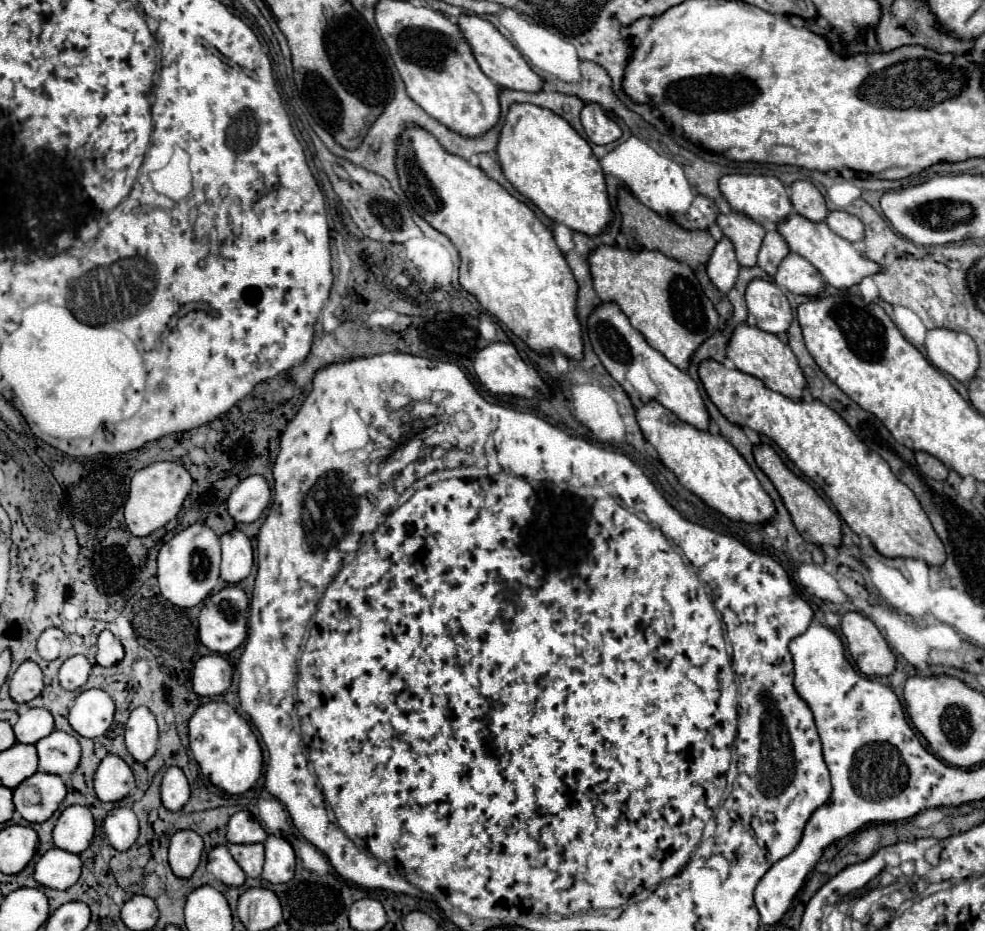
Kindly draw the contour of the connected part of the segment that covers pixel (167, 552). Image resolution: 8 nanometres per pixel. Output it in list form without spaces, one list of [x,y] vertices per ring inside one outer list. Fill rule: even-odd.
[[[191,525],[185,531],[177,533],[171,541],[167,541],[157,557],[157,579],[161,595],[177,605],[177,607],[195,607],[199,605],[207,595],[211,595],[219,583],[219,561],[221,561],[221,549],[219,549],[219,537],[207,527],[207,525]]]

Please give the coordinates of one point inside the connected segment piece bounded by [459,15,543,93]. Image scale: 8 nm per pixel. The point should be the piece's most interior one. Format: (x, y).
(499, 60)

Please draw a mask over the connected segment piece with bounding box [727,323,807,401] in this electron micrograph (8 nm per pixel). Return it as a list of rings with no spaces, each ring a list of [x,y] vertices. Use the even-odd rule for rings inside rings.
[[[747,323],[737,325],[737,329],[733,331],[733,337],[731,337],[731,343],[727,347],[727,357],[733,361],[735,369],[761,379],[767,385],[767,389],[781,393],[793,401],[803,399],[803,389],[807,387],[807,379],[805,379],[793,351],[777,335],[765,333],[757,327],[749,327]]]

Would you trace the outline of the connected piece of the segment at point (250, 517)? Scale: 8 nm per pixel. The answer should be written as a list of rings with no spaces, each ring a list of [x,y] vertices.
[[[251,475],[233,489],[227,499],[227,511],[239,523],[253,523],[263,515],[269,499],[271,491],[267,481],[261,475]]]

